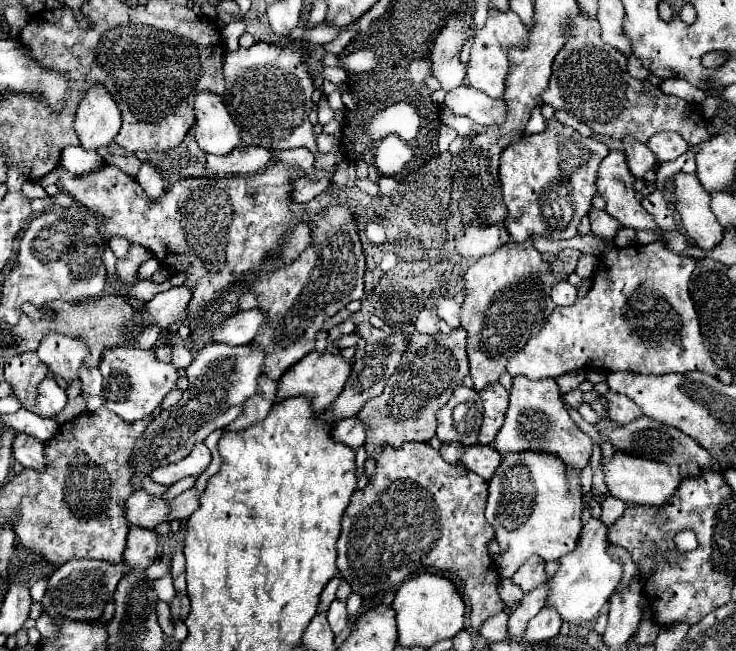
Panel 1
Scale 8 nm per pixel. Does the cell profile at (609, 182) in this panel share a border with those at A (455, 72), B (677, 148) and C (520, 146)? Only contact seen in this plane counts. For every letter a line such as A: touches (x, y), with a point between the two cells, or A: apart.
A: apart
B: apart
C: touches (597, 171)

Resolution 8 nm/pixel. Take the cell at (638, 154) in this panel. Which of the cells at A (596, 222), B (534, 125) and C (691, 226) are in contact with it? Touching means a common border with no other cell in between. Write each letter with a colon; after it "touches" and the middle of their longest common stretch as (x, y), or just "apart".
A: apart
B: apart
C: apart

